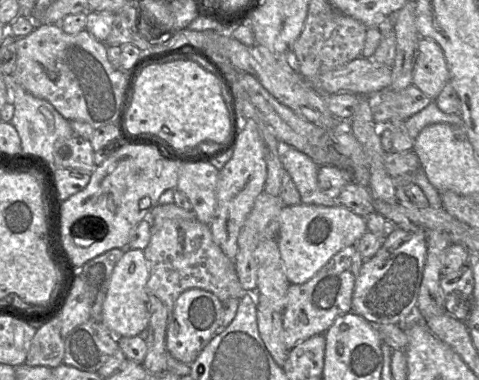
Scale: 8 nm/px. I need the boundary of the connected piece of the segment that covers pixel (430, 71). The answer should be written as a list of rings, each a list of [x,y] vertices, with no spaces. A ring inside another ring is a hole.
[[[420,38],[413,70],[413,85],[434,101],[449,82],[449,70],[441,47],[431,39]]]

